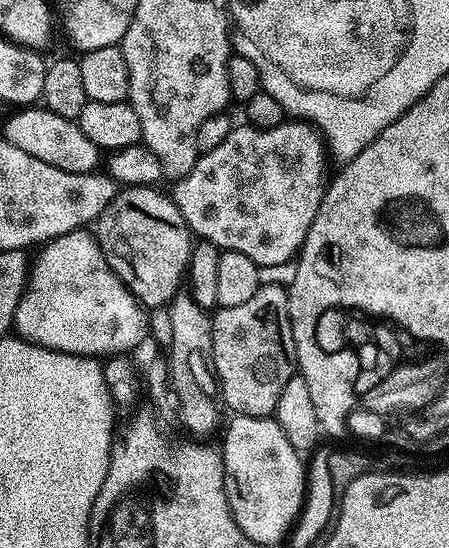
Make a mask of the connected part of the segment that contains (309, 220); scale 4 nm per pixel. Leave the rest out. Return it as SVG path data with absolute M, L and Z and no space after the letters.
M288 120L277 128L264 130L242 125L231 129L217 148L199 155L191 171L174 183L173 201L196 239L211 242L220 251L241 252L241 256L249 256L260 268L283 266L303 247L309 224L313 224L327 190L329 146L318 127L306 120Z

